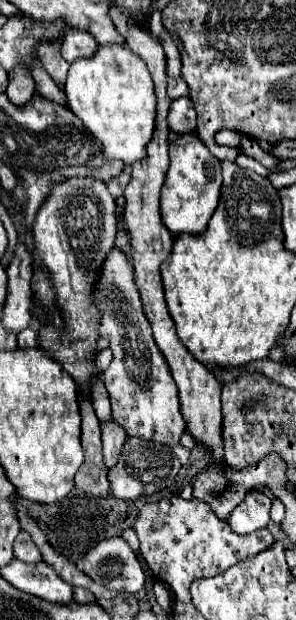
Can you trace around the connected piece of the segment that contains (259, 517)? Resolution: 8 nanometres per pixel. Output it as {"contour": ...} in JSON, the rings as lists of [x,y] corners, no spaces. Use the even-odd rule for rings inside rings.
{"contour":[[[250,490],[246,498],[230,512],[228,524],[236,534],[252,534],[266,528],[270,522],[270,498],[262,492]]]}

